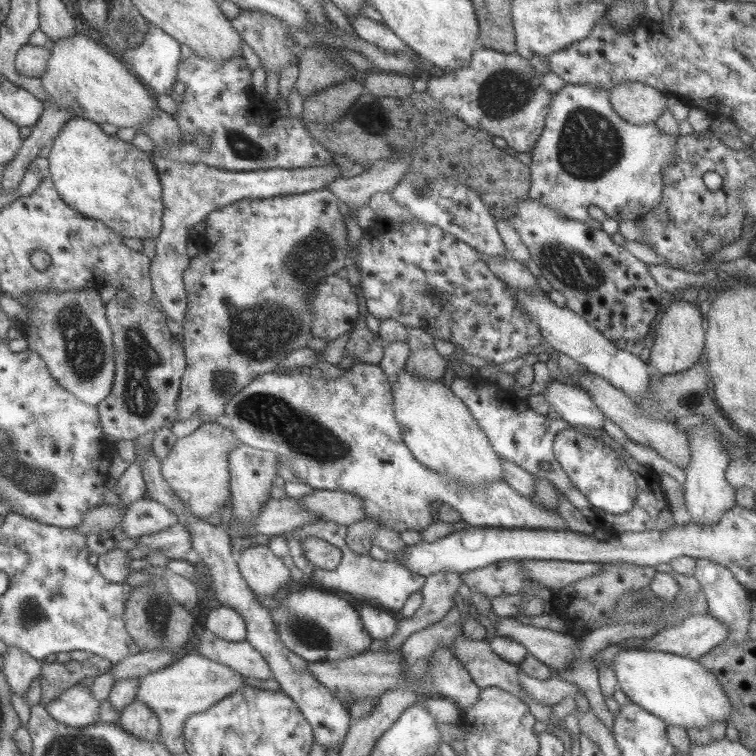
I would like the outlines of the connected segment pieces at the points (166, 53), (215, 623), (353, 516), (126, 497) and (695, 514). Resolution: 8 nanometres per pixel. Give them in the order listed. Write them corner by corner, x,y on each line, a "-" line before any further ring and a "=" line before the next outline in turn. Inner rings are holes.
150,24
147,39
137,48
125,51
122,59
153,92
170,95
175,91
175,84
179,80
179,67
182,66
181,43
163,28
=
228,606
211,609
206,619
206,628
219,638
241,642
247,638
247,621
241,613
=
314,489
300,498
300,504
324,521
350,527
365,517
364,505
356,495
345,490
=
136,459
118,478
116,493
122,498
122,506
119,508
123,510
123,513
131,507
131,504
137,502
137,500
148,497
147,480
144,478
143,466
141,466
141,462
=
703,418
699,424
695,426
691,426
690,428
687,428
685,430
687,432
687,436
689,436
689,448
691,448
691,461
689,461
689,466
685,467
684,472
686,473
686,479
684,480
684,483
682,484
683,489
683,495
684,495
684,504
687,508
687,513
691,515
691,521
693,523
697,523
697,525
711,525
711,523
715,523
719,521
719,517
723,515
723,511
726,511
727,509
736,506
735,496
734,496
734,488
727,483
727,480
725,480
725,468
727,468
727,464
729,464
729,455
727,455
727,451
719,445
719,439
717,439
717,436
719,436
720,432
715,429
715,425
709,421
707,418

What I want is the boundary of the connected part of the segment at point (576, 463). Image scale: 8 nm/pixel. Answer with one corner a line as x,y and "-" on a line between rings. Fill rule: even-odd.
576,428
562,429
555,434
552,449
573,486
595,509
619,515
635,505
637,487
634,474
628,469
622,453
616,453
599,438
587,436

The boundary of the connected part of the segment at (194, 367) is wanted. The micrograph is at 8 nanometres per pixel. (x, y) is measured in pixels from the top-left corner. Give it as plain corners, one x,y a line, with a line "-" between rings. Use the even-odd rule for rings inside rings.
327,188
323,190
313,190
313,192
303,192
303,194
281,194
281,196
271,196
271,198
249,198
238,200
222,209
214,210
206,222
207,244
203,244
203,256
199,260
191,262
191,268
187,268
184,280
188,293
189,308
187,311
187,321
185,321
184,345
188,359
186,375
182,378
182,395
179,396
179,420
189,420
195,414
204,422
213,422
217,416
225,414
227,403
234,398
238,392
247,387
255,376
277,372
283,360
290,355
307,347
309,340
315,337
314,322
315,312
308,304
308,296
314,291
314,287
322,283
322,280
331,275
341,273
343,267
350,264
349,246
347,240
347,224
345,216
339,212
339,198
335,193

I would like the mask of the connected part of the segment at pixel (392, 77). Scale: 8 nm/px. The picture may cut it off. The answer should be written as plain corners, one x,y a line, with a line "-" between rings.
371,73
364,81
364,88
373,96
405,98
414,92
411,83
411,78
398,73

